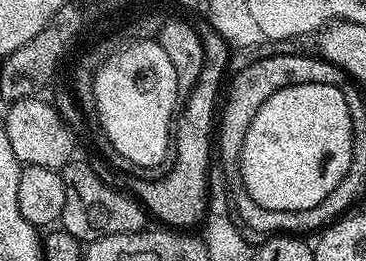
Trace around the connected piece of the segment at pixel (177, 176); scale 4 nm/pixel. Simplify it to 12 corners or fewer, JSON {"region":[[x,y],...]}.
{"region":[[198,29],[204,67],[172,129],[167,177],[135,198],[178,231],[208,212],[210,140],[232,48]]}

